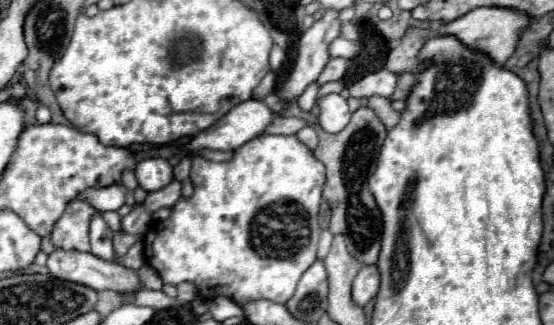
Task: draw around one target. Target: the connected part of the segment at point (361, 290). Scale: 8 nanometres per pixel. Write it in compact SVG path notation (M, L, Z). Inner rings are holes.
M376 265L362 267L360 273L356 275L354 283L352 283L352 301L354 301L354 305L364 307L378 293L378 285L380 285L380 273L378 273Z

